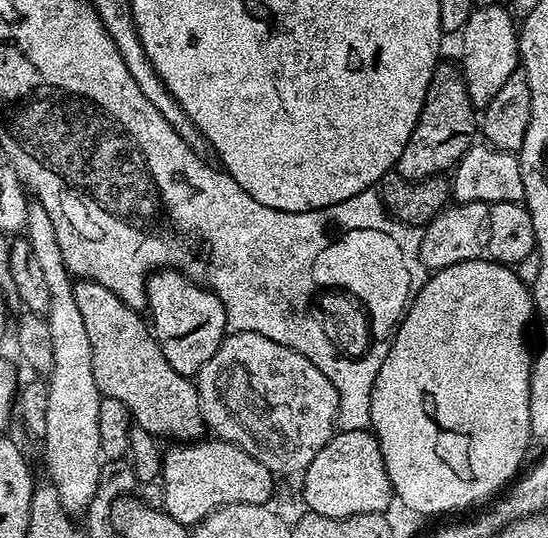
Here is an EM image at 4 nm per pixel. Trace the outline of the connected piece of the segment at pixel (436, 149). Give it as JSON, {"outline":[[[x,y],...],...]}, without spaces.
{"outline":[[[441,61],[434,69],[418,125],[414,125],[414,133],[410,133],[410,141],[406,141],[406,149],[402,149],[402,157],[398,157],[394,169],[407,179],[443,176],[451,172],[469,147],[473,146],[475,139],[472,138],[475,135],[478,135],[478,111],[472,106],[464,72],[457,64],[455,67],[452,63]]]}

